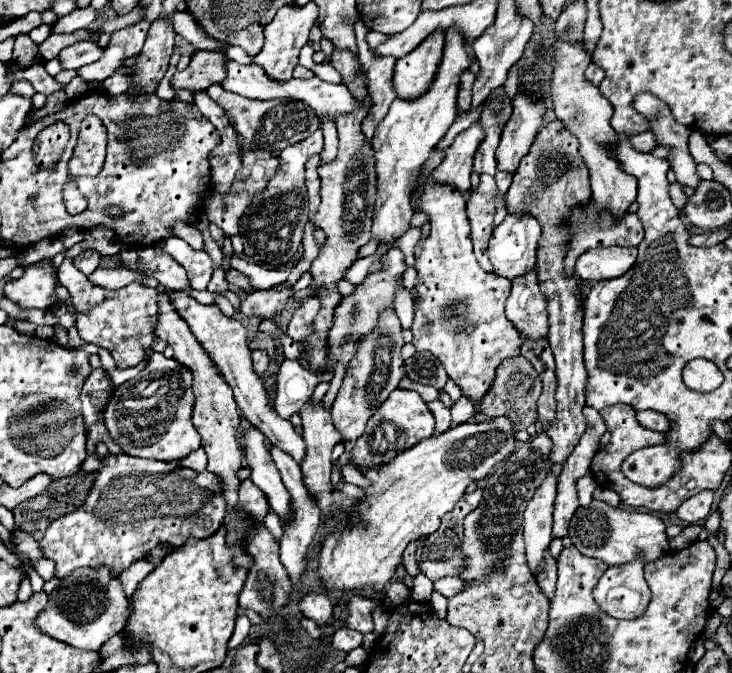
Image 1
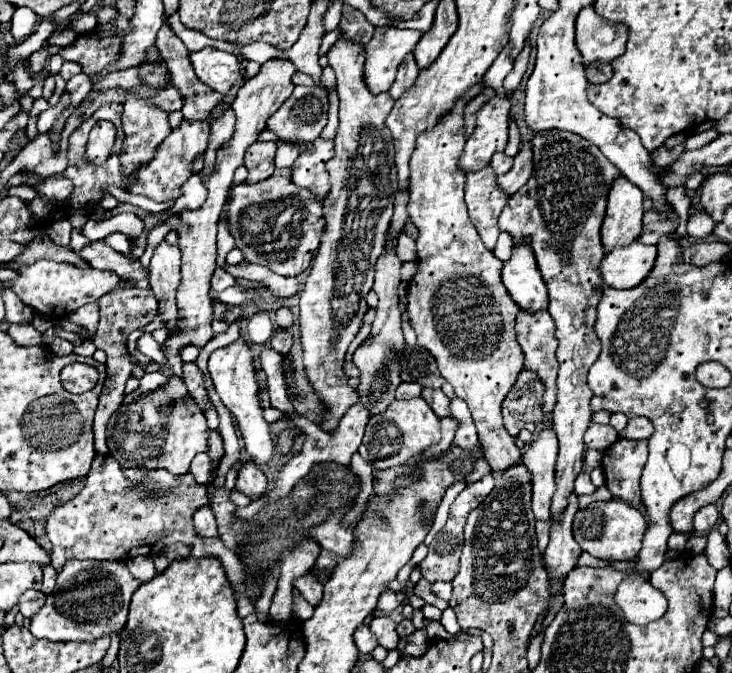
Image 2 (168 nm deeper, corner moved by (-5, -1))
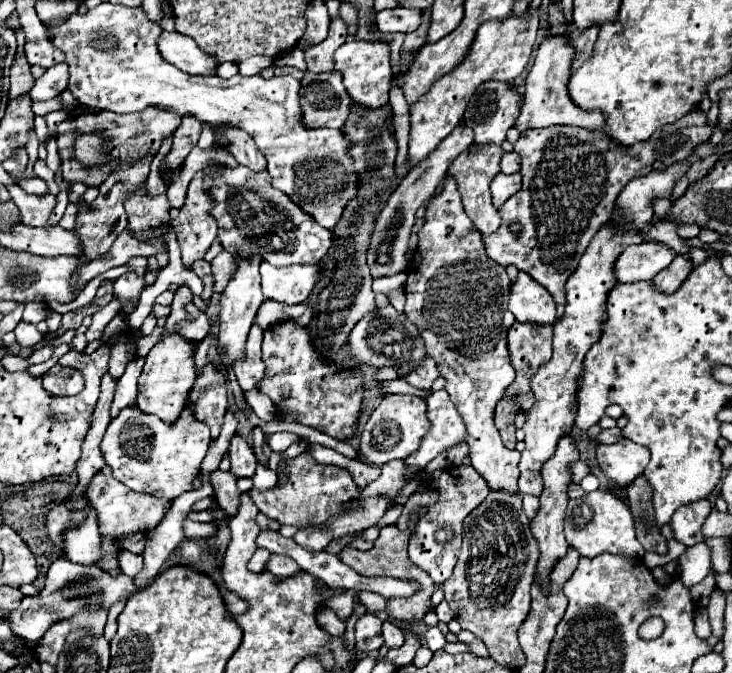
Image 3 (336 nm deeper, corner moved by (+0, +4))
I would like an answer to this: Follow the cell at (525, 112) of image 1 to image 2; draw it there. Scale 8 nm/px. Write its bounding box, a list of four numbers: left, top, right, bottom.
[497,141,533,195]

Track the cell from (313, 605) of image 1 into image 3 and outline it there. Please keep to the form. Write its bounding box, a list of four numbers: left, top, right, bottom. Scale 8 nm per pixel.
[264,554,300,576]

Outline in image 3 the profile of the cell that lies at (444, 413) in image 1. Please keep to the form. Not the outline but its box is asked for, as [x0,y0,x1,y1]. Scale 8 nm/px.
[406,354,438,390]

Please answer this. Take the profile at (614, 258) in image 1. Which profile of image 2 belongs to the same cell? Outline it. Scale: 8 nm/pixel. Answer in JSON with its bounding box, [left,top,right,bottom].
[599,243,657,289]

